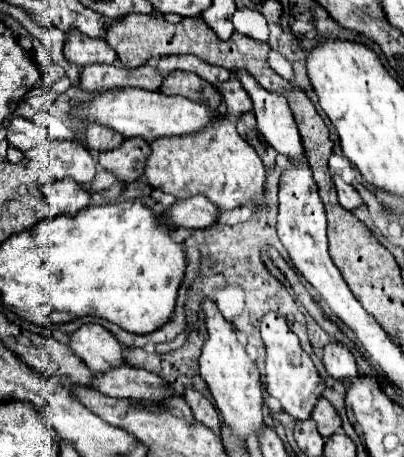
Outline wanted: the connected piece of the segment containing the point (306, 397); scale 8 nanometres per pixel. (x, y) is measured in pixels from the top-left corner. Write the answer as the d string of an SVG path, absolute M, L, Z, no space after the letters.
M264 314L260 320L260 334L266 348L266 392L272 398L278 398L282 402L282 408L292 418L310 418L312 408L316 406L318 398L322 396L322 390L326 388L326 380L318 374L312 358L300 348L298 336L290 330L290 326L280 314Z

